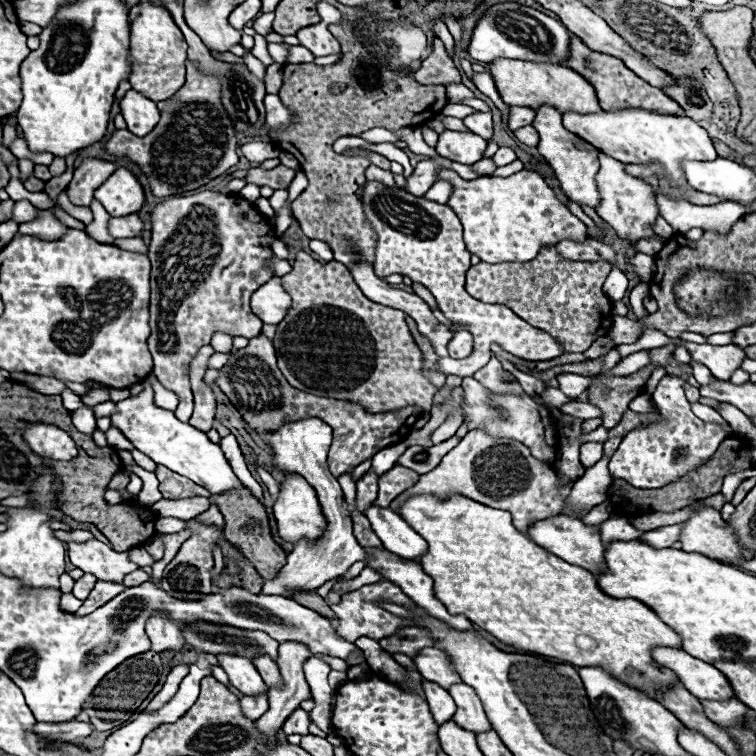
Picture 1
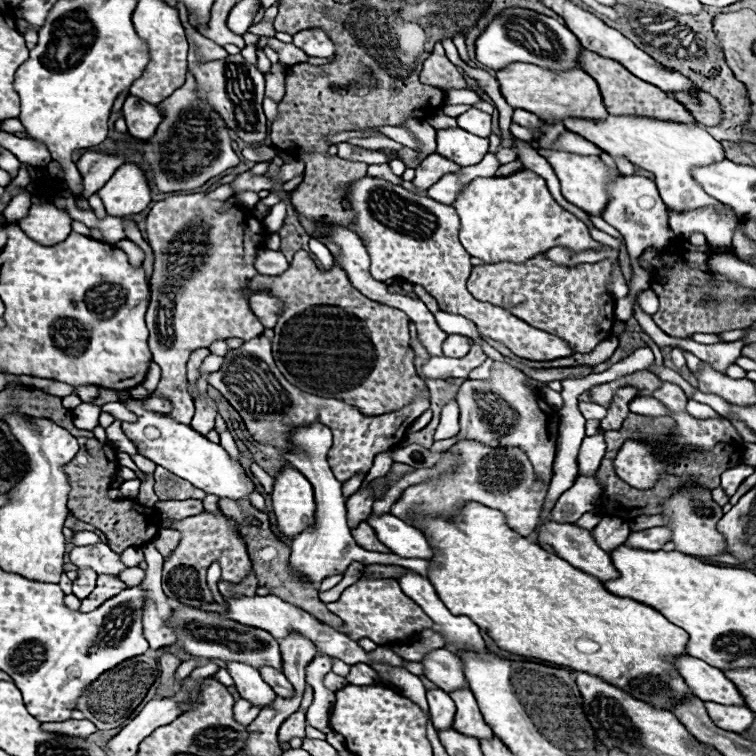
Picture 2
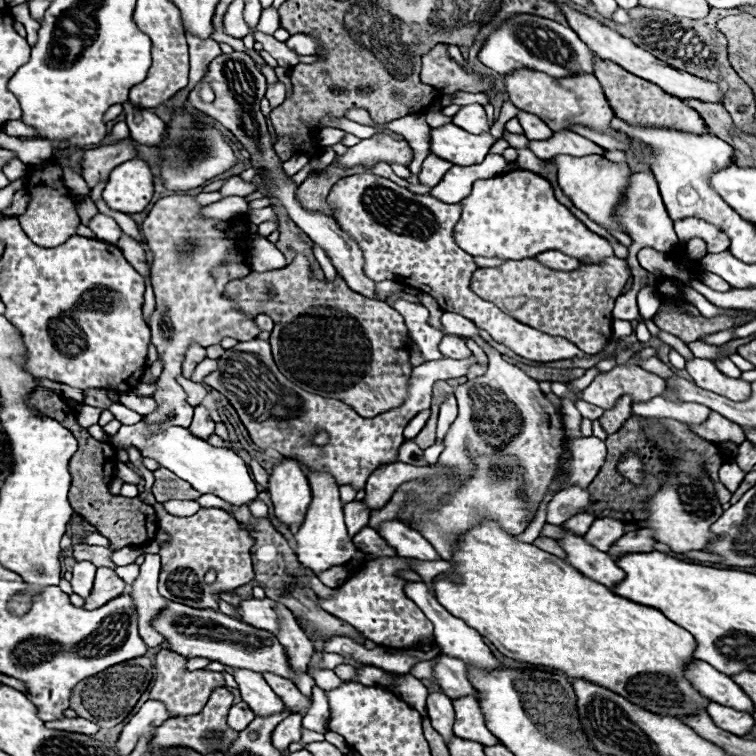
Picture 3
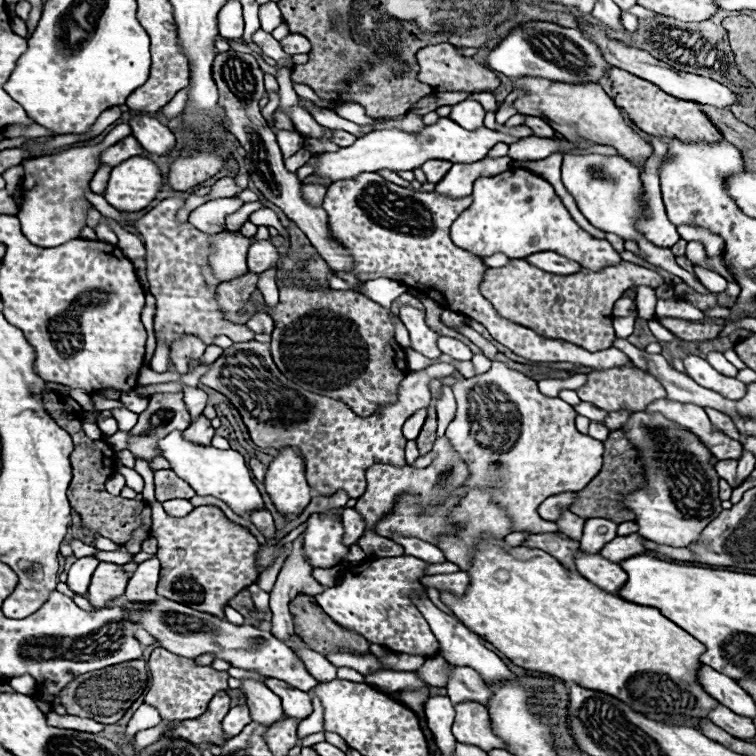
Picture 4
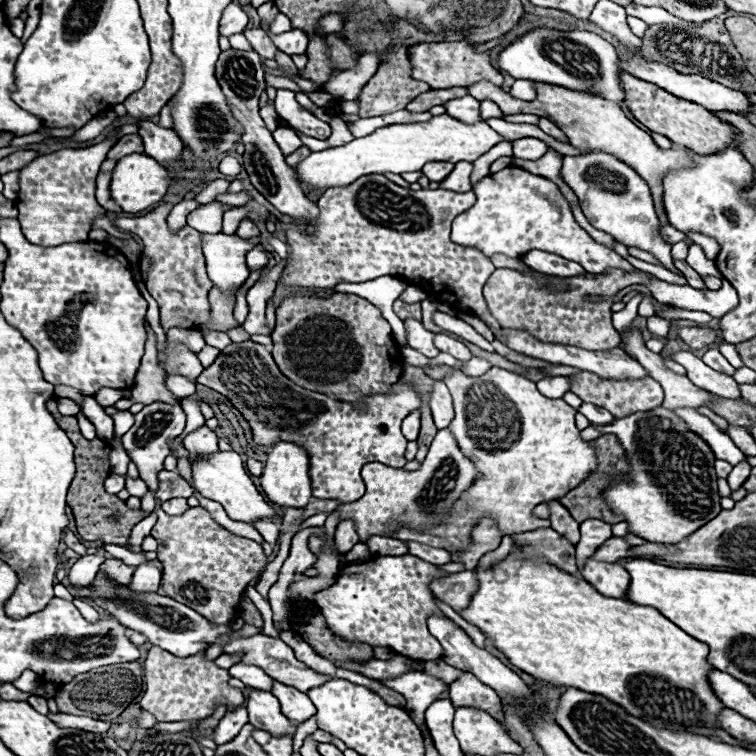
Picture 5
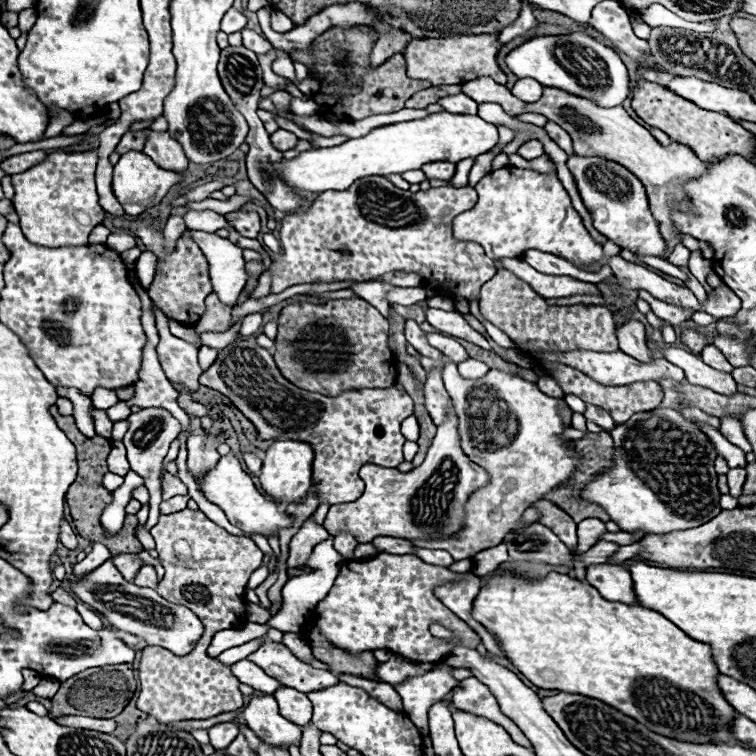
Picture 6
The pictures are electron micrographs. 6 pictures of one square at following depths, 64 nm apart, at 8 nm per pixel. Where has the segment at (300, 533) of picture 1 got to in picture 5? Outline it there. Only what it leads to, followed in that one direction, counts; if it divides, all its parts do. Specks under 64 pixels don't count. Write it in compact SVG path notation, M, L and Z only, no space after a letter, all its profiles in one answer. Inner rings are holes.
M280 442L272 446L272 452L268 454L268 462L260 476L260 482L262 482L266 496L280 508L304 508L312 496L306 450L290 442Z

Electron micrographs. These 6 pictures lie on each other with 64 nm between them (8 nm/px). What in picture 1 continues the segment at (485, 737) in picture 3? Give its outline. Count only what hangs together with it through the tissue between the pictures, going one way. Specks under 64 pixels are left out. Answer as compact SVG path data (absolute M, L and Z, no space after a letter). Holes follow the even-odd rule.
M454 684L448 688L450 696L454 698L458 710L456 714L452 716L452 720L462 726L464 730L470 730L470 732L488 732L490 730L490 722L486 718L486 712L484 712L484 706L480 702L480 698L476 696L476 692L468 686L468 684Z

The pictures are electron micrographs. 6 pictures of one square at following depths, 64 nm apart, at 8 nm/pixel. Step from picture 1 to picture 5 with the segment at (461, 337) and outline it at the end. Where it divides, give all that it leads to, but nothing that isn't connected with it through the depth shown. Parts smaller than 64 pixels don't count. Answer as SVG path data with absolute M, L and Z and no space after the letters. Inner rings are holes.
M436 334L436 336L434 336L434 344L436 344L436 348L438 348L440 352L446 352L446 354L454 356L456 360L468 362L468 360L472 358L470 350L468 350L460 340L450 338L450 336L446 336L446 334Z

